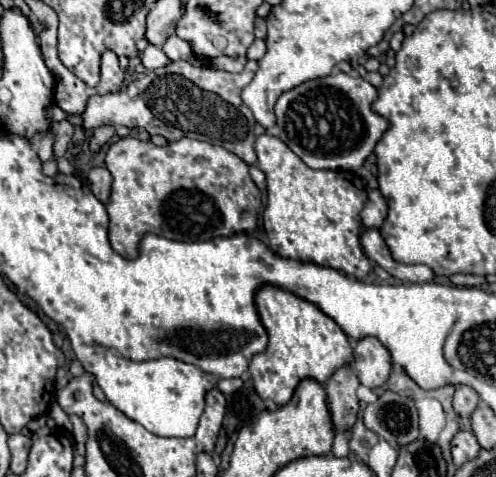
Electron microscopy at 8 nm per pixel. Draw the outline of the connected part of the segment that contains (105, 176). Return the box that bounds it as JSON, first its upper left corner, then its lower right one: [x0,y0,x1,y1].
[88,168,112,204]

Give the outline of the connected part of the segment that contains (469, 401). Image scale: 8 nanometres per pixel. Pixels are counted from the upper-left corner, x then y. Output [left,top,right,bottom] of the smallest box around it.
[454,386,480,416]

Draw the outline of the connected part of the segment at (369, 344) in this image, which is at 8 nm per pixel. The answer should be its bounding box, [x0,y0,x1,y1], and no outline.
[352,336,392,388]

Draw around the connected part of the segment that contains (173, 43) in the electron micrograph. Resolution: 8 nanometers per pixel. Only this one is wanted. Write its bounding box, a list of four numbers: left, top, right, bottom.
[162,34,194,60]

